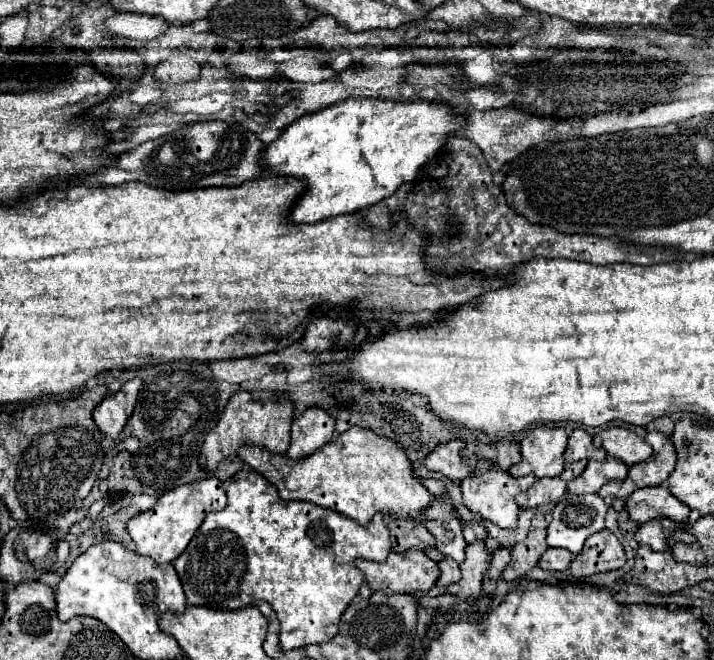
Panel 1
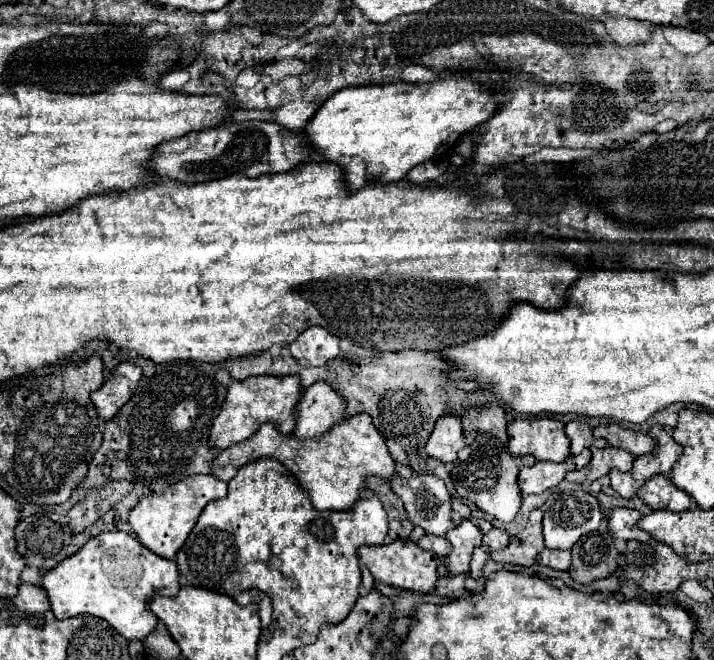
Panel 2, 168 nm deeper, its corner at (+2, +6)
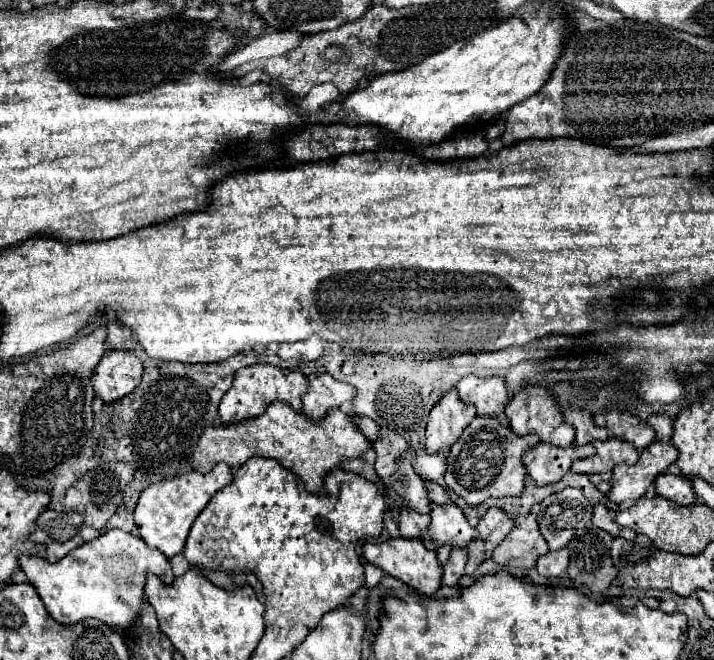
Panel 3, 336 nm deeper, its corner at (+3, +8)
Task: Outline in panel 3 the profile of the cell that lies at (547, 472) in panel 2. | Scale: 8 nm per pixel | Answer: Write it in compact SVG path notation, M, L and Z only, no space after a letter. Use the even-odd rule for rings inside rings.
M540 442L538 446L530 448L524 454L526 470L530 478L536 480L536 484L540 486L558 482L560 478L554 476L556 468L564 468L566 472L574 460L576 460L576 446L560 448L546 444L546 442Z

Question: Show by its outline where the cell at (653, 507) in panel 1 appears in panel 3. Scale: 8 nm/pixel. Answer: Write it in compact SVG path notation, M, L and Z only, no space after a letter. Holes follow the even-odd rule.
M664 472L656 478L656 494L664 496L680 506L690 506L696 502L696 494L692 488L692 482L686 476Z

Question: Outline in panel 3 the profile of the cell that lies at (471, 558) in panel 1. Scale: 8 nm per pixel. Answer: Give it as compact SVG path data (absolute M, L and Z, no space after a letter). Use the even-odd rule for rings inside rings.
M430 502L430 524L422 532L424 542L434 542L436 546L452 544L454 548L466 548L468 542L474 538L476 528L468 524L462 514L462 508L454 502L434 504Z

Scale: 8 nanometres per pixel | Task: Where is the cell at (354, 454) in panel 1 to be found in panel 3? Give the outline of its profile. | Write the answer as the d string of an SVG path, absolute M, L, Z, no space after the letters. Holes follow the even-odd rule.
M272 402L266 412L256 418L226 426L206 426L188 462L198 472L210 472L218 462L226 462L232 468L240 468L246 460L254 456L264 456L278 460L280 466L302 478L302 484L308 492L324 494L322 478L342 460L350 460L364 454L366 448L370 448L370 442L360 434L352 418L338 408L328 410L322 420L314 422L306 414L294 412L288 404Z

